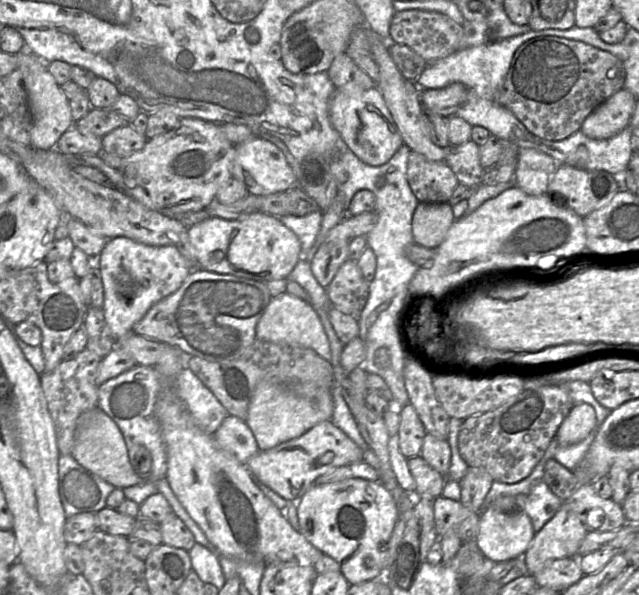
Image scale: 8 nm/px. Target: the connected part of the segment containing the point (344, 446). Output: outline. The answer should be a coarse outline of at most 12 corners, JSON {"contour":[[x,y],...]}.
{"contour":[[331,420],[258,451],[247,466],[287,501],[363,460]]}

